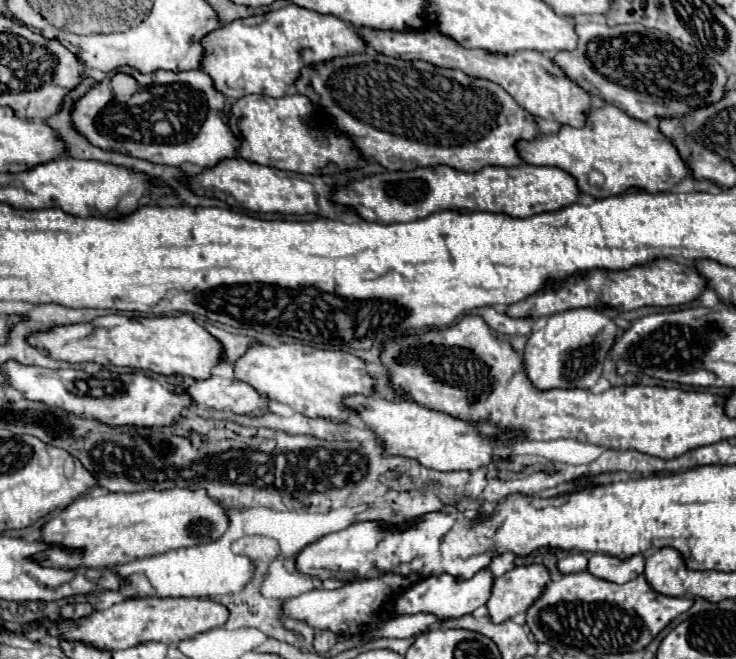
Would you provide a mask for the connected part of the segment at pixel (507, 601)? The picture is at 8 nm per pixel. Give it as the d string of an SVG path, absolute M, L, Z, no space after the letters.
M544 564L514 566L502 578L496 578L488 600L490 618L498 624L520 612L526 612L544 592L550 572Z

